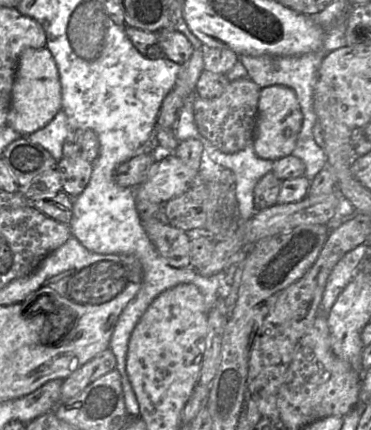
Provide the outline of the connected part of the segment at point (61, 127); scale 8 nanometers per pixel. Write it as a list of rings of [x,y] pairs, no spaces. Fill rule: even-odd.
[[[60,110],[46,126],[28,136],[21,137],[27,137],[31,142],[42,146],[58,162],[63,157],[63,143],[67,133],[67,116]]]

